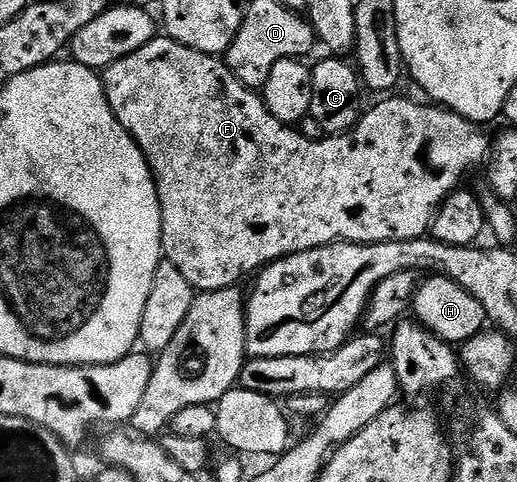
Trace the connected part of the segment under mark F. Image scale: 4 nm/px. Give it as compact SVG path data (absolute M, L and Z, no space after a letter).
M156 36L152 42L145 44L145 48L141 48L137 52L133 52L133 56L125 56L121 60L117 60L112 66L107 67L101 74L103 87L107 93L109 104L113 108L113 112L117 116L117 120L132 134L135 141L143 147L143 155L147 158L147 163L151 166L151 175L155 177L155 187L159 189L159 203L161 204L161 216L163 217L163 257L175 265L175 270L181 272L181 276L185 276L185 280L191 286L192 290L202 292L204 290L220 290L221 288L229 288L230 286L239 286L242 278L250 279L256 272L268 267L273 262L279 261L280 258L287 257L288 254L300 254L306 250L312 250L318 246L328 246L331 242L400 242L401 240L413 240L414 238L422 238L431 229L431 221L435 219L435 212L439 209L442 202L446 200L454 190L460 189L463 177L470 172L474 166L482 167L489 157L489 138L482 134L480 127L476 123L463 118L460 114L456 114L453 110L448 110L438 104L426 104L422 106L419 102L410 102L407 98L391 98L395 96L387 96L384 102L379 102L375 107L368 109L366 113L359 119L352 130L345 134L336 134L334 136L326 136L319 142L311 142L303 134L300 133L294 125L277 120L277 116L273 116L269 112L269 108L265 105L262 97L256 91L250 90L227 66L226 61L220 60L214 54L202 54L193 48L189 48L180 42L174 42L166 36Z

